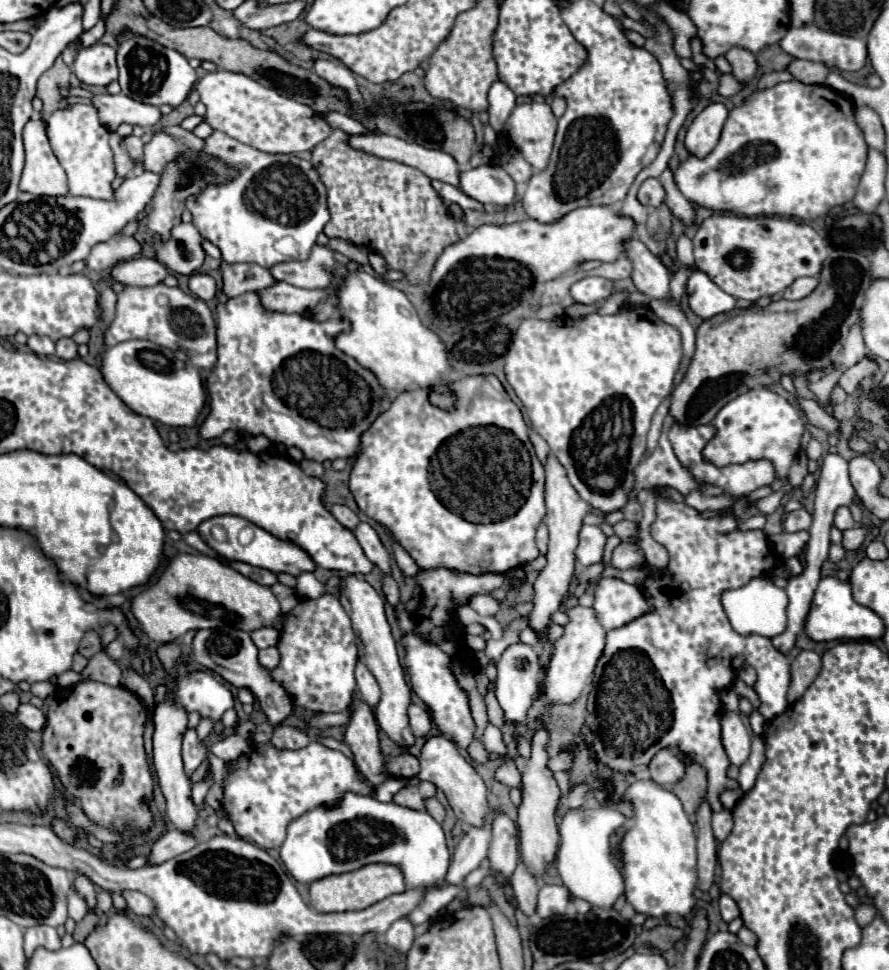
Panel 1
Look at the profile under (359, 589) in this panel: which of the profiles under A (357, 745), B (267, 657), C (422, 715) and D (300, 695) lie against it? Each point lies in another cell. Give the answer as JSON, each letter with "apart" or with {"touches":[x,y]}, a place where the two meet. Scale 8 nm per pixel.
{"A":{"touches":[375,718]},"B":"apart","C":{"touches":[408,721]},"D":{"touches":[351,626]}}

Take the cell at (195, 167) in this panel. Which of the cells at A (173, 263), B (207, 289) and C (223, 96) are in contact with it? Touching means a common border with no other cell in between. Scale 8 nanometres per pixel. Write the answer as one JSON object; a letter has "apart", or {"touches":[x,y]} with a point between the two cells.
{"A":{"touches":[168,234]},"B":"apart","C":"apart"}

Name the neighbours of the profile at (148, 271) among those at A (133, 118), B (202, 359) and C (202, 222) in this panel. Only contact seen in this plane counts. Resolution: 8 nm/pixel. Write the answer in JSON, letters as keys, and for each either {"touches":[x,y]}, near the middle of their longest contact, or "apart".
{"A":"apart","B":{"touches":[145,286]},"C":"apart"}

